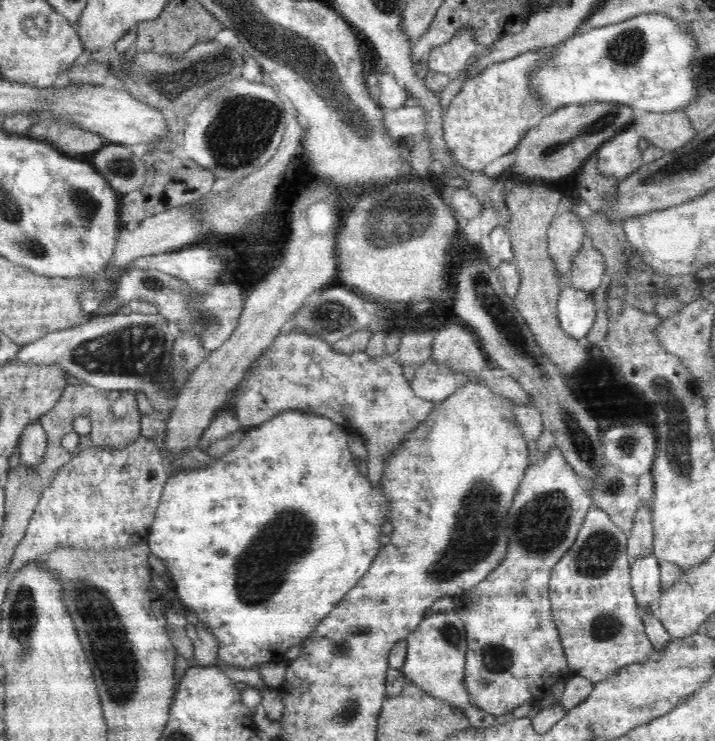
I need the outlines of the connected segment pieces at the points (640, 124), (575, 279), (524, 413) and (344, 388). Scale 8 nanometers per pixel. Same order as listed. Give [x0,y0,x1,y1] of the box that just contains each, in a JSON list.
[[632,110,698,153],[569,245,605,292],[512,402,545,463],[235,328,435,486]]

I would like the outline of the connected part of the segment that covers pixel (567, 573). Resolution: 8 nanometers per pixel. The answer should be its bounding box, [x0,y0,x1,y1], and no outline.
[549,508,653,685]

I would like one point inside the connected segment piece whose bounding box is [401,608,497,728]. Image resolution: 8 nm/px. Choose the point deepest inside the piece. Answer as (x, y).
(436, 651)

